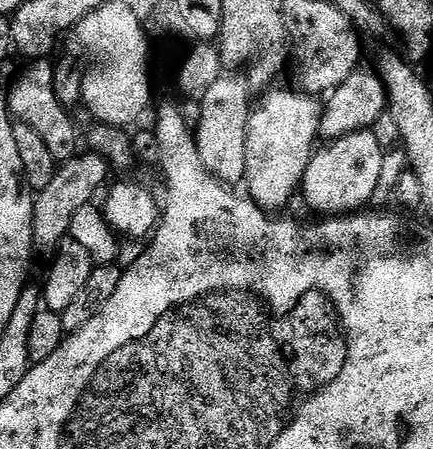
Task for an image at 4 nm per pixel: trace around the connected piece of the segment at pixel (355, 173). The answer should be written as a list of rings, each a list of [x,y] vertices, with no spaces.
[[[361,129],[350,132],[341,138],[325,141],[313,153],[310,164],[304,173],[302,183],[302,198],[313,210],[316,216],[348,216],[361,208],[367,207],[372,202],[372,194],[378,188],[378,180],[381,175],[382,160],[385,149],[380,146],[377,137],[372,134],[371,129]]]

